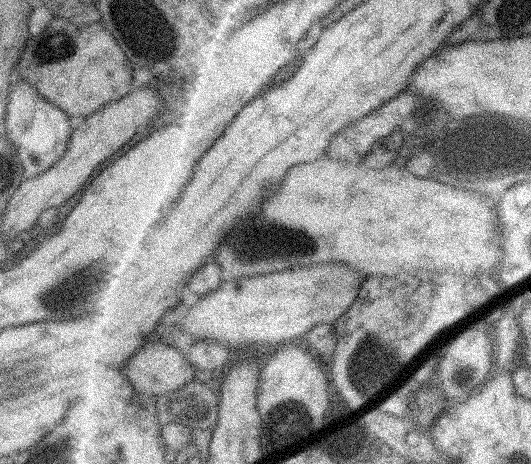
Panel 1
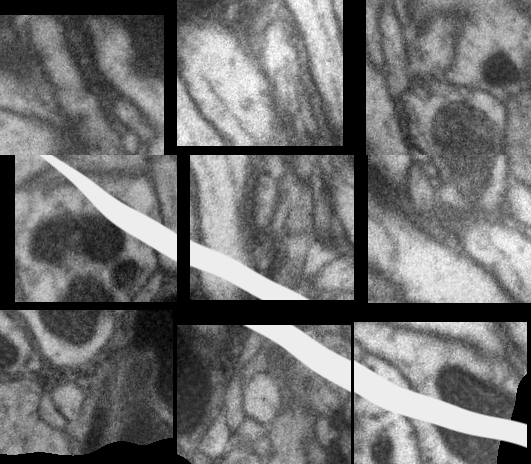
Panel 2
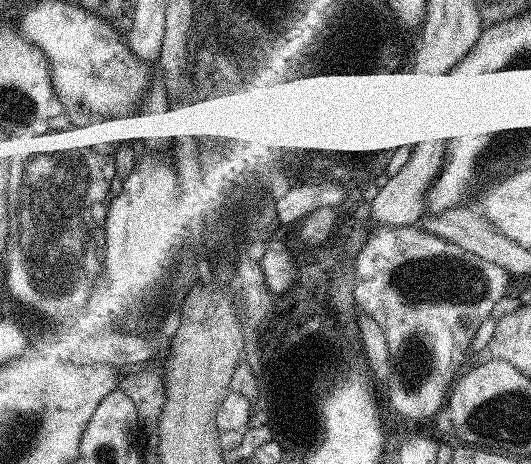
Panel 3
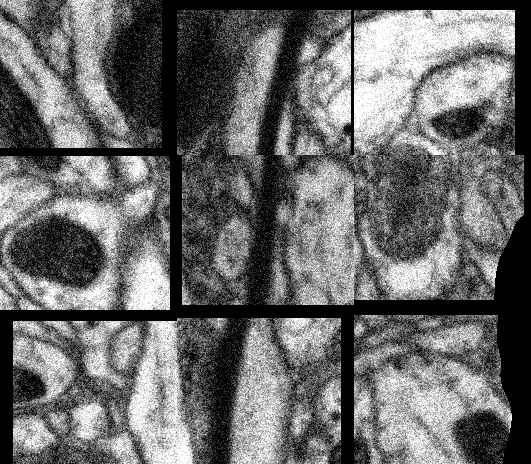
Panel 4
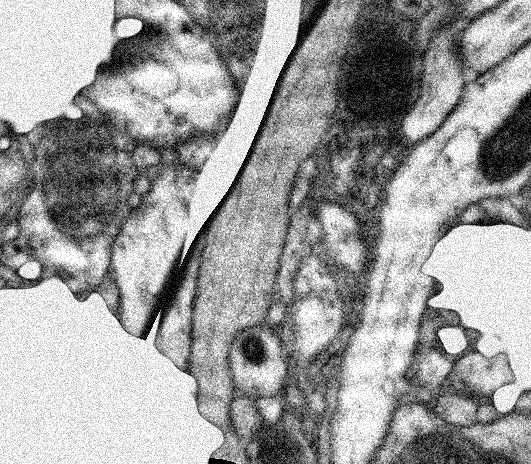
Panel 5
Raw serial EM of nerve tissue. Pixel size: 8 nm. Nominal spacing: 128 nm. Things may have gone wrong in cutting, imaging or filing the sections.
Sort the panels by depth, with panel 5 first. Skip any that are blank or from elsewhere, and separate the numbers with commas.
5, 4, 3, 2, 1

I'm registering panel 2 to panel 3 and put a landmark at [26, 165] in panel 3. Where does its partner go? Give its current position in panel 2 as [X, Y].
[490, 127]

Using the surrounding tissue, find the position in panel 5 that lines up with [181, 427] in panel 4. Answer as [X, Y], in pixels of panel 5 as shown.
[330, 407]

